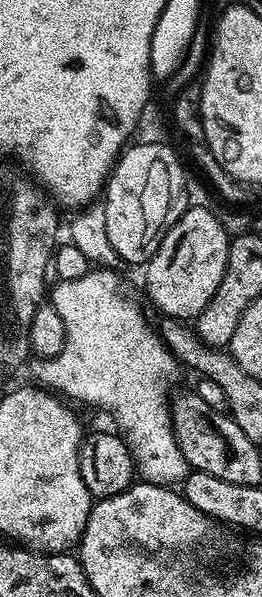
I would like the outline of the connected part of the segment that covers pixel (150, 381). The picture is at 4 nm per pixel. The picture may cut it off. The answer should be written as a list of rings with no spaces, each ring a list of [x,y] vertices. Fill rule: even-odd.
[[[89,269],[86,277],[78,277],[78,281],[59,281],[53,291],[51,288],[50,304],[58,311],[65,325],[65,347],[52,358],[36,361],[32,371],[36,374],[37,384],[69,400],[93,403],[94,406],[109,411],[113,421],[120,426],[119,434],[132,450],[139,478],[143,482],[176,485],[190,470],[174,437],[170,394],[168,395],[168,382],[172,379],[172,370],[178,367],[178,360],[154,330],[153,324],[152,327],[148,324],[139,305],[124,292],[120,278],[111,269]]]

